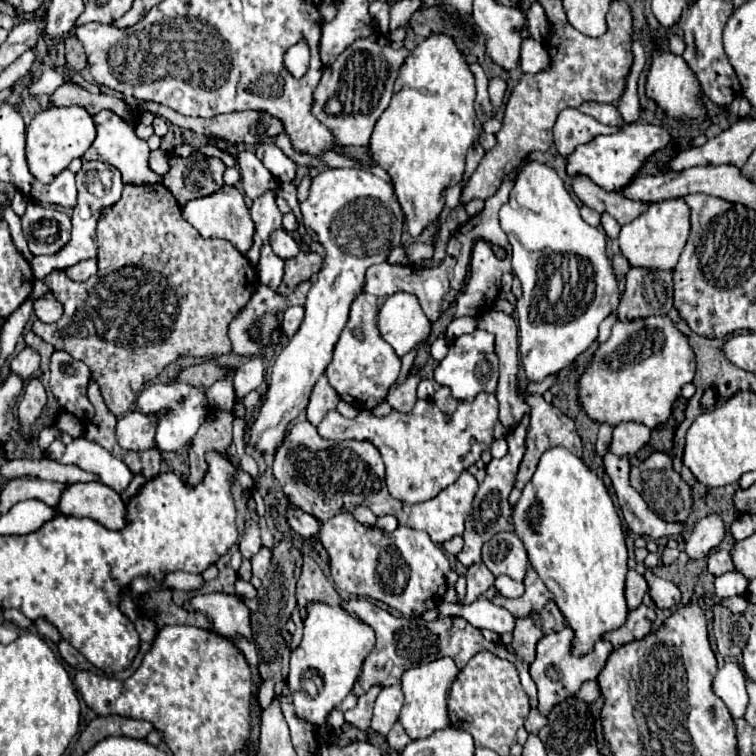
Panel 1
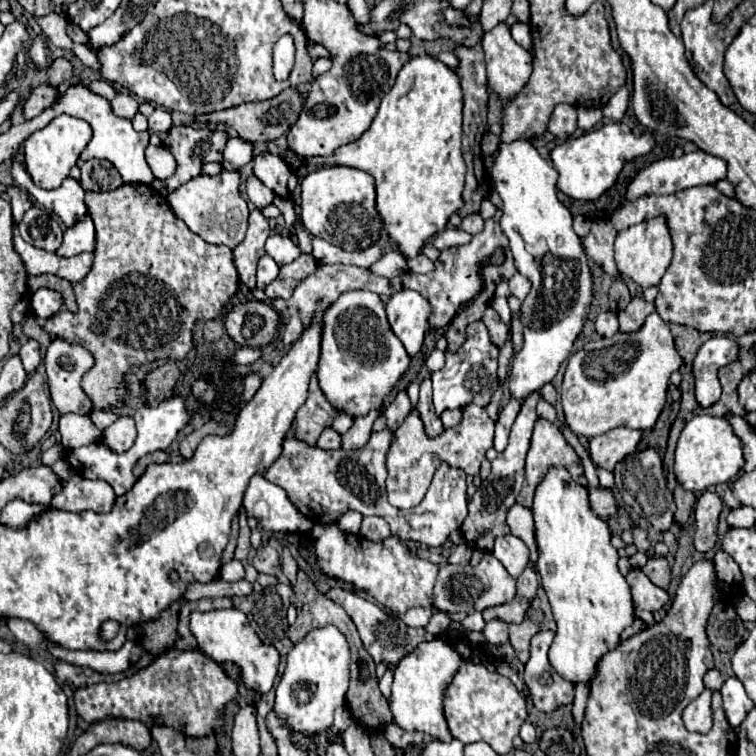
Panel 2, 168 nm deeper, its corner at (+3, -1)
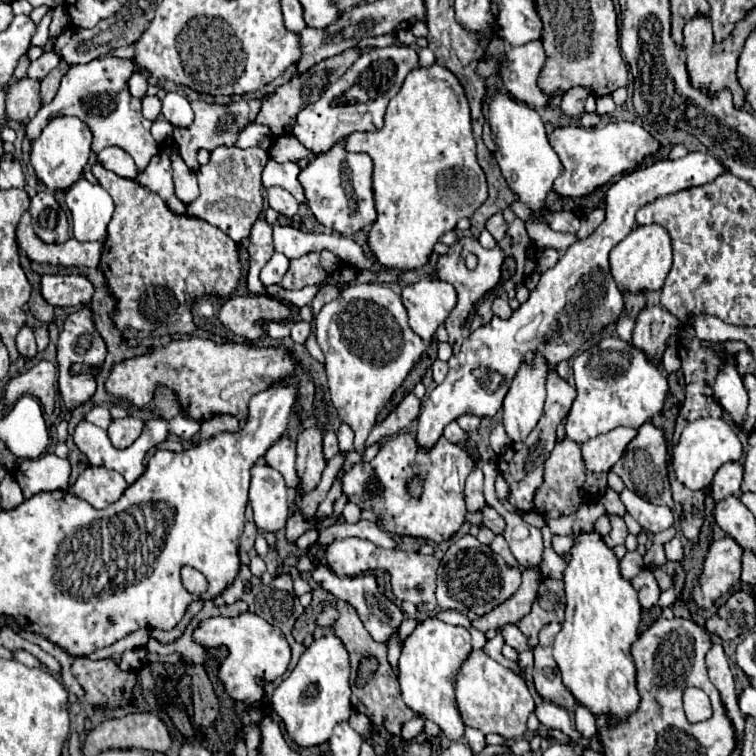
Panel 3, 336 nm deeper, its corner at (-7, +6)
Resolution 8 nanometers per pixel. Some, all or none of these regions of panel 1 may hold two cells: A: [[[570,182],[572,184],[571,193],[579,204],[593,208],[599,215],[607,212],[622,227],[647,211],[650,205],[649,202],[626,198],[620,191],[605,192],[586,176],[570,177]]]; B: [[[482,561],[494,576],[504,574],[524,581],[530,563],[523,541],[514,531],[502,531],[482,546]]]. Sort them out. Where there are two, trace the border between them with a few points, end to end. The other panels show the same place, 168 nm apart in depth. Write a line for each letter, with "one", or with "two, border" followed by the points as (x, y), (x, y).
A: one
B: one

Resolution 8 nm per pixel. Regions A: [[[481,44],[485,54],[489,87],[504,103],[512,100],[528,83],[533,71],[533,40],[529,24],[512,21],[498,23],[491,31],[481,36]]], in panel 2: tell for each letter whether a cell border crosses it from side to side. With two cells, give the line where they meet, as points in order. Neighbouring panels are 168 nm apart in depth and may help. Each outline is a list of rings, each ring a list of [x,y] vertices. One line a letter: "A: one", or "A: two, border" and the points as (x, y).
A: two, border (509, 23), (511, 36), (531, 53)

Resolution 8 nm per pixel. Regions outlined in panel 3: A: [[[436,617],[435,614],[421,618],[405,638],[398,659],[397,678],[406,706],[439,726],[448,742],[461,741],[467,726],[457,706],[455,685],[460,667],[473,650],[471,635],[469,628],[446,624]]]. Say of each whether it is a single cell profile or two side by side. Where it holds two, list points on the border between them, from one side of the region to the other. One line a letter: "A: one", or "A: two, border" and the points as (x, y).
A: one

